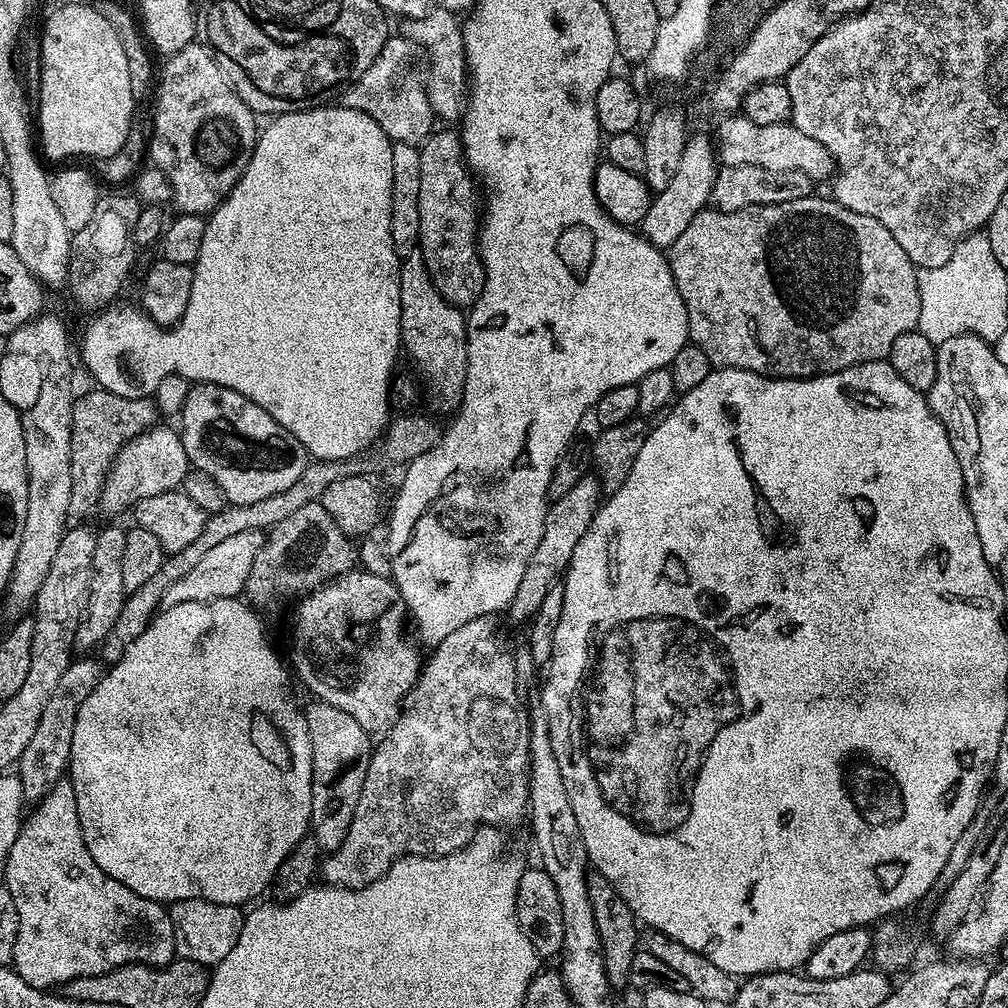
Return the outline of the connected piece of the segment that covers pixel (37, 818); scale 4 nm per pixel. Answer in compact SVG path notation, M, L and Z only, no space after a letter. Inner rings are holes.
M65 778L58 781L53 786L52 791L46 793L33 808L36 809L32 813L29 811L26 819L21 823L18 838L14 838L14 846L10 846L6 866L2 870L3 887L7 888L10 898L14 898L14 906L18 906L18 938L14 942L14 954L11 963L15 972L30 986L41 990L56 990L65 984L69 984L74 978L97 976L127 964L148 964L151 968L162 968L177 959L174 926L169 909L159 900L142 898L138 894L134 894L134 890L130 890L130 886L122 886L122 882L110 878L110 874L106 874L102 870L102 866L98 866L98 862L94 862L94 858L86 846L86 838L82 834L82 826L78 818L78 798L74 798L74 786L71 779Z

